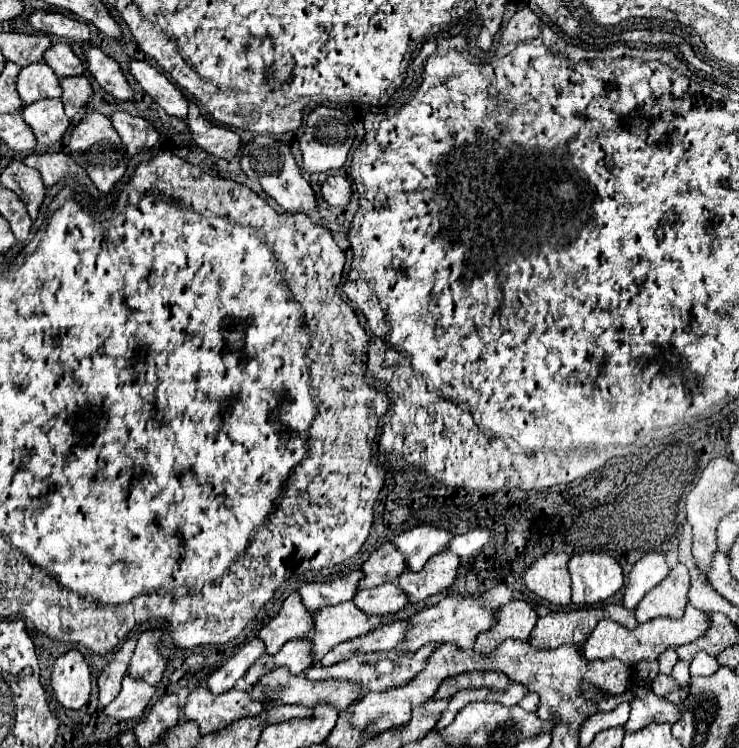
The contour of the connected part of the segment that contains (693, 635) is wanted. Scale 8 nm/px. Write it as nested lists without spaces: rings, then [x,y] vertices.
[[[687,604],[683,618],[655,618],[651,622],[639,624],[633,630],[627,630],[613,620],[601,620],[593,634],[589,636],[587,644],[583,646],[583,656],[587,660],[607,660],[607,658],[617,658],[625,664],[637,664],[641,660],[657,660],[661,652],[667,648],[679,648],[683,644],[691,644],[697,638],[701,638],[709,630],[709,614],[703,610],[693,608]]]

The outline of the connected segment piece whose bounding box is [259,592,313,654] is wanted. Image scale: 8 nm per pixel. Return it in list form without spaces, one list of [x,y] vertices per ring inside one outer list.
[[[293,592],[285,602],[279,612],[267,626],[261,628],[259,638],[265,640],[267,644],[267,654],[275,654],[283,648],[283,644],[291,638],[299,638],[309,634],[313,628],[313,616],[311,612],[303,606],[301,596]]]

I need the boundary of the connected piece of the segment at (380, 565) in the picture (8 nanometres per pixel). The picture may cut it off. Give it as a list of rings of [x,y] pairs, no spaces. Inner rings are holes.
[[[383,544],[379,550],[375,550],[369,560],[361,566],[365,572],[361,588],[375,588],[385,582],[395,582],[405,570],[407,562],[405,556],[395,548],[395,544]]]

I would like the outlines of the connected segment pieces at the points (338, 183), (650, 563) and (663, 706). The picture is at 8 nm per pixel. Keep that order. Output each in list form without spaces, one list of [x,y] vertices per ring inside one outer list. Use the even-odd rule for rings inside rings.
[[[339,174],[329,176],[323,182],[323,186],[321,186],[321,196],[331,206],[345,206],[345,204],[349,204],[351,194],[353,194],[353,190],[351,190],[349,180],[345,176],[339,176]]]
[[[657,552],[645,554],[631,568],[631,578],[629,578],[629,586],[625,588],[623,606],[627,610],[637,608],[639,600],[649,590],[653,590],[667,574],[669,574],[669,568],[667,568],[667,562],[665,562],[665,554],[657,554]]]
[[[649,692],[645,698],[635,698],[631,702],[631,716],[625,724],[627,732],[641,730],[647,722],[667,722],[675,724],[681,720],[681,708],[677,704],[671,704],[669,700]]]

